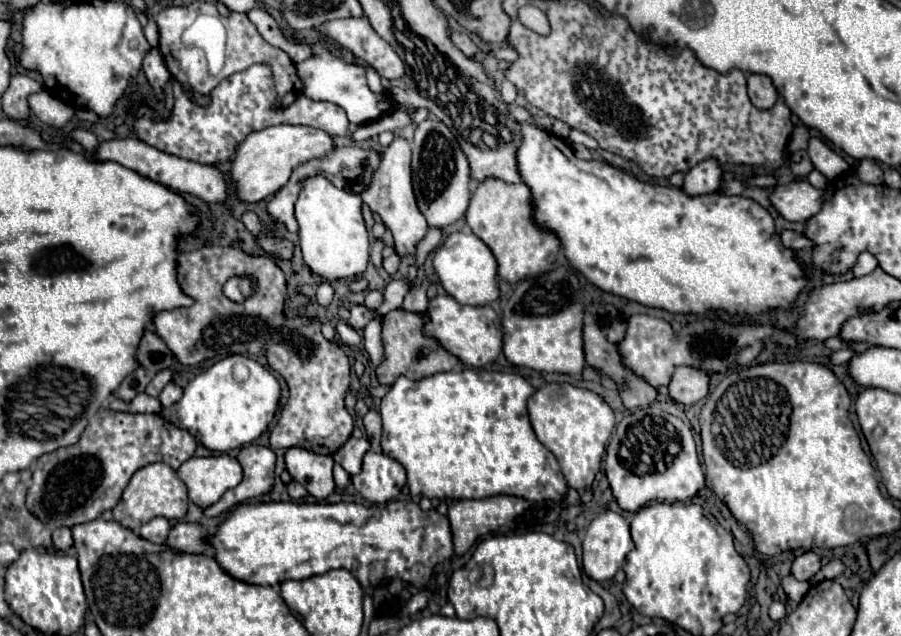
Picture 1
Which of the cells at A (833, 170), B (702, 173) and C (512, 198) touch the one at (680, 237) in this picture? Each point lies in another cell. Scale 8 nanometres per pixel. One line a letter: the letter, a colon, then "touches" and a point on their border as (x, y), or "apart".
A: apart
B: touches (697, 195)
C: touches (535, 223)

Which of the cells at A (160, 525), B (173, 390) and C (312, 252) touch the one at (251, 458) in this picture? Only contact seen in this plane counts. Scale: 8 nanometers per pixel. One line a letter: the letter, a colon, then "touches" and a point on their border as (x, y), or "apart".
A: apart
B: apart
C: apart

